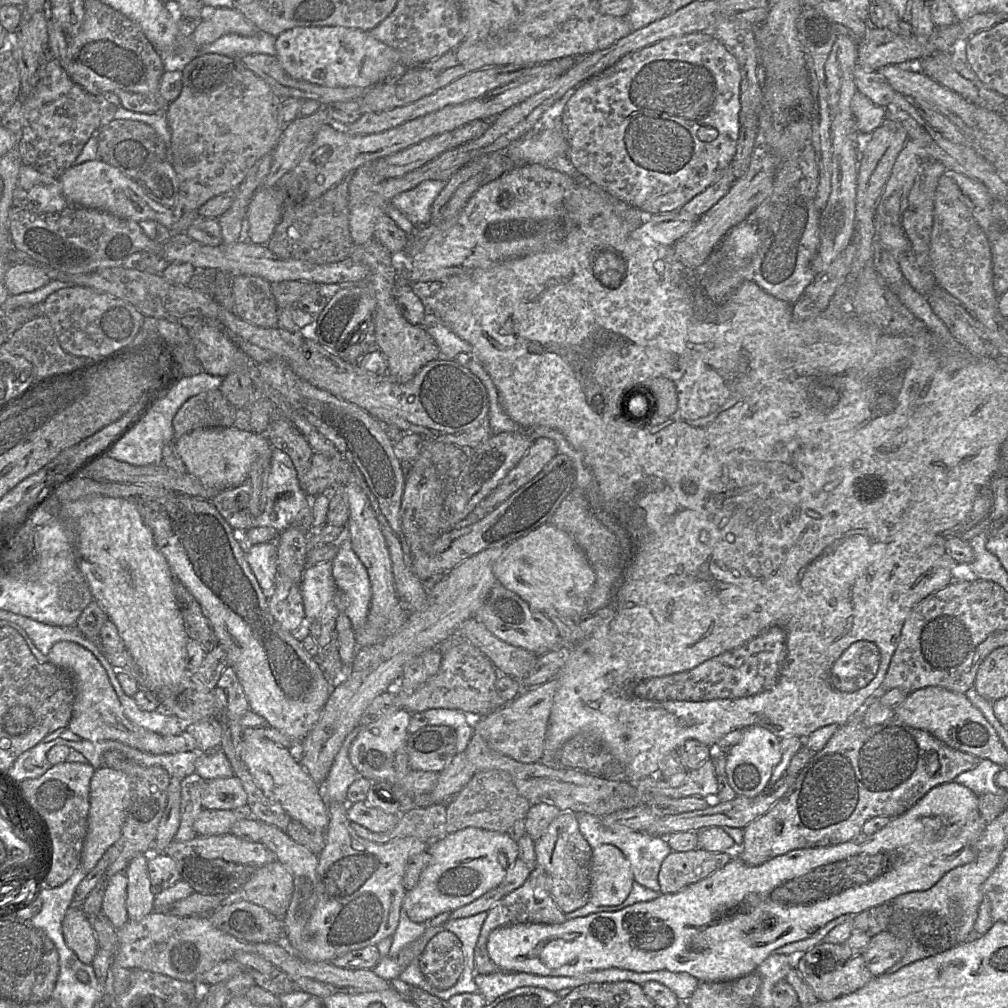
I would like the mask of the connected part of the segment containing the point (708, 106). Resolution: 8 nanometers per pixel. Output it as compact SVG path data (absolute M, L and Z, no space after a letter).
M711 29L664 39L628 53L603 72L580 84L575 89L571 99L564 105L562 123L569 148L567 162L562 164L571 169L579 178L596 185L647 216L676 212L693 197L713 184L731 163L740 133L740 84L741 72L737 59L725 49L712 34Z

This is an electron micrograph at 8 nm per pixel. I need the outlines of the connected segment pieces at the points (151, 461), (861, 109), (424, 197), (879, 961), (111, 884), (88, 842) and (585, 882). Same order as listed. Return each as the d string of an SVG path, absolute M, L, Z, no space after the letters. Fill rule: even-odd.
M205 371L174 381L170 388L156 400L146 417L112 448L108 457L135 466L161 464L164 445L173 442L172 422L179 408L195 395L219 389L222 381L223 377Z
M858 91L853 95L850 107L853 114L852 129L857 134L871 134L884 120L883 109Z
M425 180L416 187L395 195L388 204L402 212L415 227L423 226L430 222L432 204L445 184L446 181Z
M883 931L870 940L870 943L861 956L874 977L881 976L907 952L907 944L889 931Z
M124 872L116 873L109 878L101 907L101 911L116 929L128 921L126 897L127 877Z
M101 766L95 769L90 781L90 809L87 833L84 840L80 867L90 872L121 836L122 827L131 801L131 786L128 776L113 768Z
M572 811L561 812L550 823L545 833L535 841L534 848L537 866L545 871L550 894L559 909L567 914L586 905L590 899L590 865L593 849L580 832L576 813Z

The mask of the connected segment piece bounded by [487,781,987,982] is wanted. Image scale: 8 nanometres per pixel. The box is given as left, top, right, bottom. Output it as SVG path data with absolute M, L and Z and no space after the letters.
M948 782L933 787L915 805L903 814L891 818L890 822L872 835L860 835L853 840L825 847L795 849L779 855L769 861L750 866L744 863L739 855L712 875L691 884L677 893L661 894L658 898L637 902L618 911L600 911L584 917L567 919L561 924L524 923L503 926L494 929L488 937L487 952L490 959L507 972L524 972L541 976L578 976L584 973L611 967L623 968L635 972L653 972L668 970L685 972L700 982L728 981L750 974L776 949L789 943L813 936L831 920L844 914L859 914L867 909L893 901L896 897L909 893L924 891L935 885L941 877L953 868L968 864L976 859L975 843L985 830L987 823L982 819L978 809L978 795L964 785Z

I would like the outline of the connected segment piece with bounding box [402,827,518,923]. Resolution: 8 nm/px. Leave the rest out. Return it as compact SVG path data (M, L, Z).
M467 827L429 845L431 856L414 888L408 890L402 908L416 923L429 921L443 912L451 912L498 887L507 870L518 858L518 844L506 832Z

